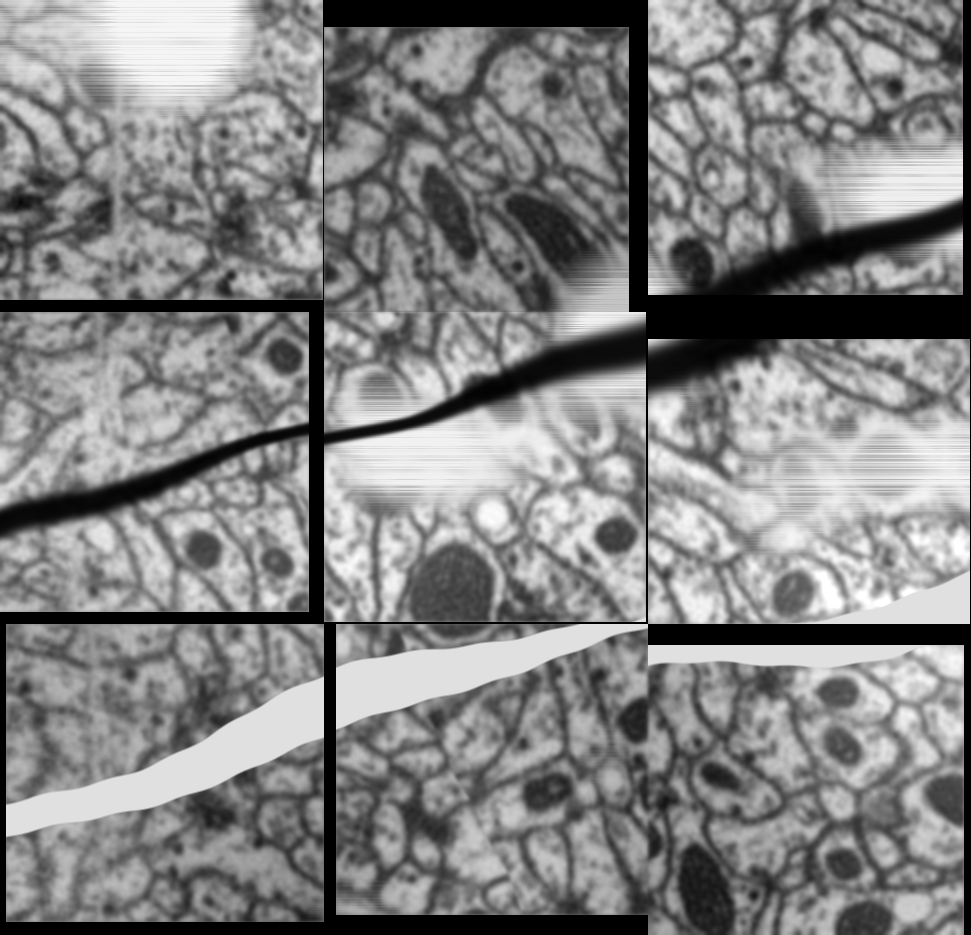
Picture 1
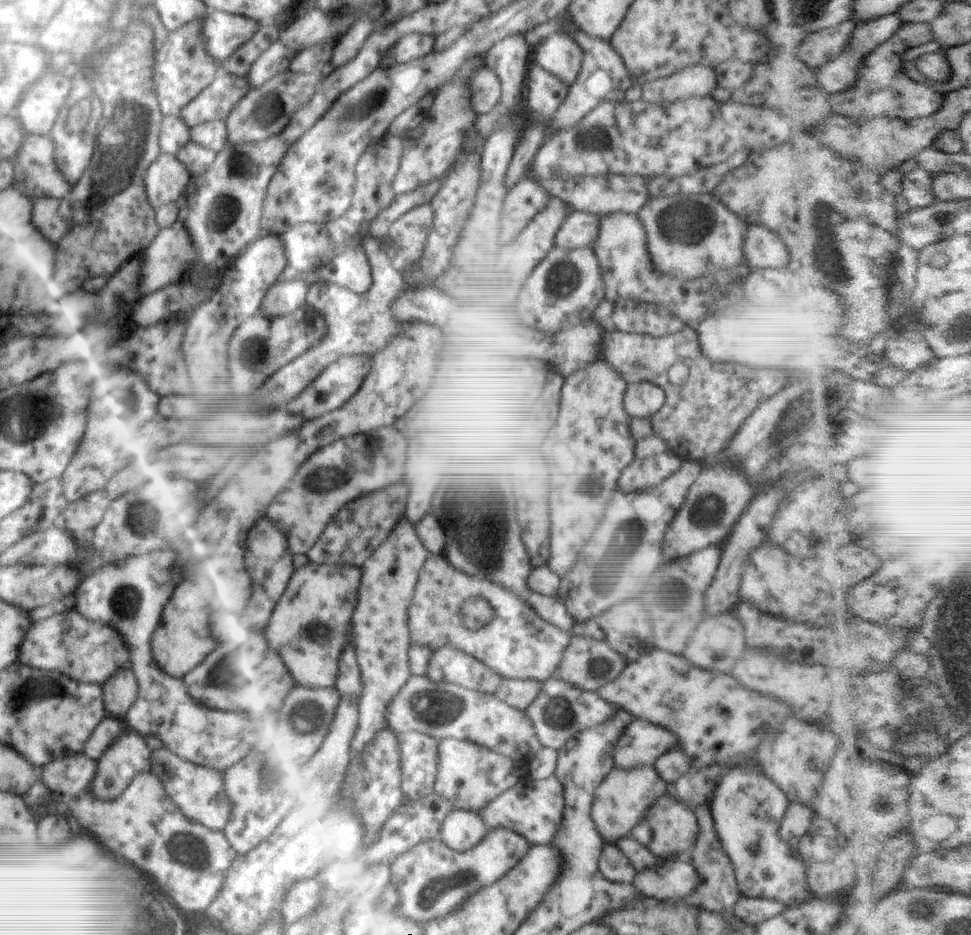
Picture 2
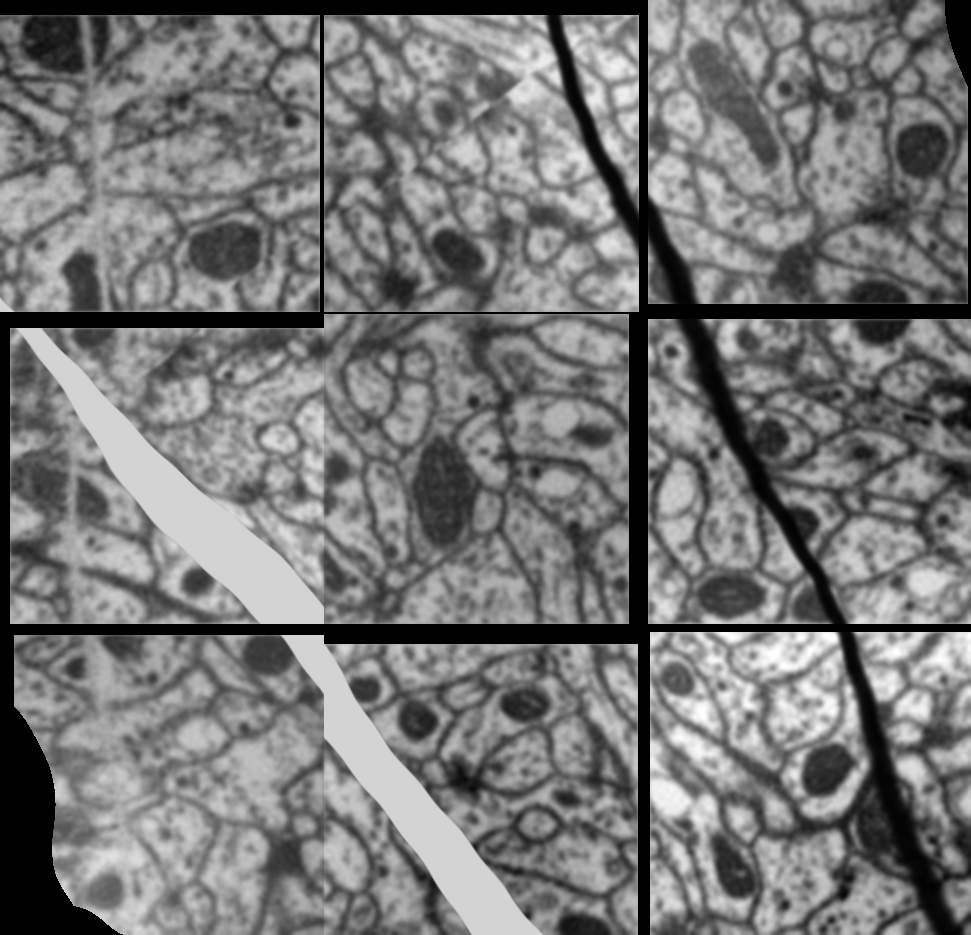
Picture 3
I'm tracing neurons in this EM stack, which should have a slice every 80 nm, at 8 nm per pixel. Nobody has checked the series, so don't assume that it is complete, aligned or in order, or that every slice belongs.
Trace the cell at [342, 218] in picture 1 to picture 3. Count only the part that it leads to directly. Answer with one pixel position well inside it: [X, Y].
[330, 38]

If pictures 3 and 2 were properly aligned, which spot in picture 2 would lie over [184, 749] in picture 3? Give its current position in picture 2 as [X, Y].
[769, 674]

